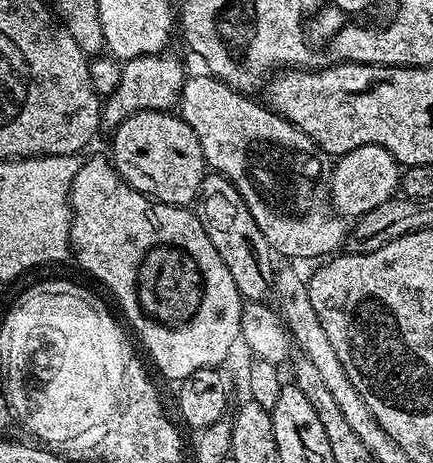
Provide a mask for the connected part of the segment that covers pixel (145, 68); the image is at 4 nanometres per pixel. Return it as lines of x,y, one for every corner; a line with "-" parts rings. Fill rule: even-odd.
159,54
157,56
141,56
125,61
121,65
122,73
118,76
118,85
110,97
105,97
102,104
102,124
107,129
113,130
122,124
129,116
137,112
168,112
178,103
178,97
182,94
182,84
186,81
187,69
182,69
182,64
171,54

